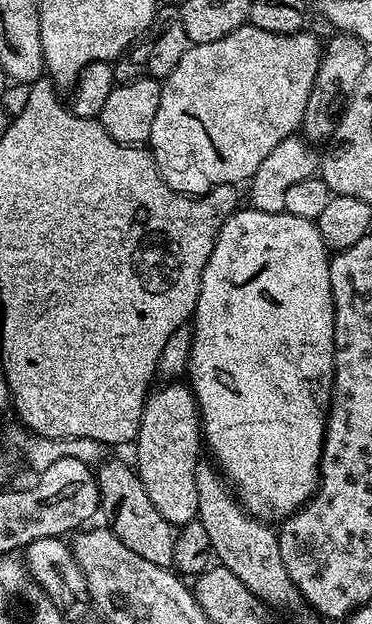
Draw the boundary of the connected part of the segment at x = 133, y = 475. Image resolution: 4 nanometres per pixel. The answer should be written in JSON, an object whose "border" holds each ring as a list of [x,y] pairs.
{"border":[[[124,462],[99,463],[95,471],[97,487],[100,490],[100,506],[103,513],[108,513],[107,525],[112,533],[130,548],[142,560],[150,560],[150,564],[172,566],[172,549],[174,548],[174,527],[166,520],[162,520],[162,512],[154,508],[150,496],[146,496],[146,488],[142,488],[142,480],[131,465]]]}

